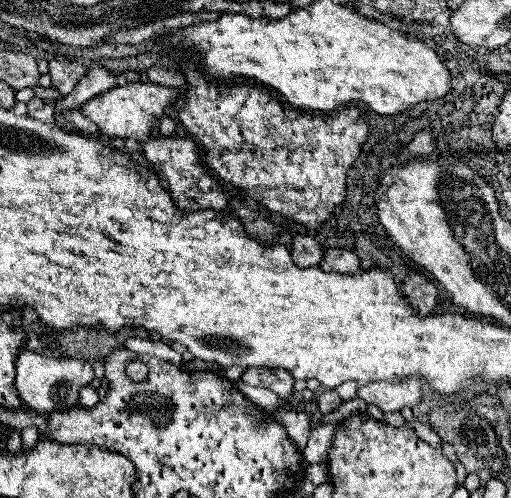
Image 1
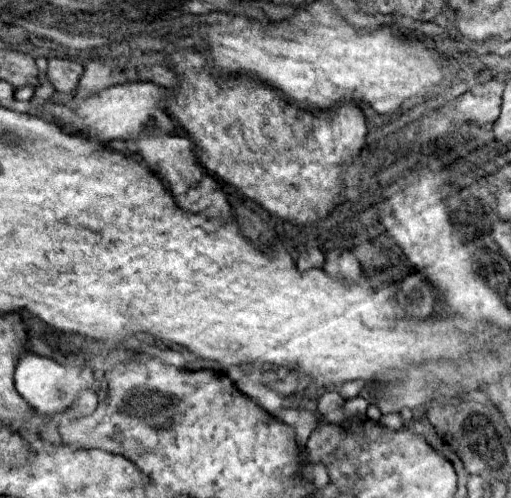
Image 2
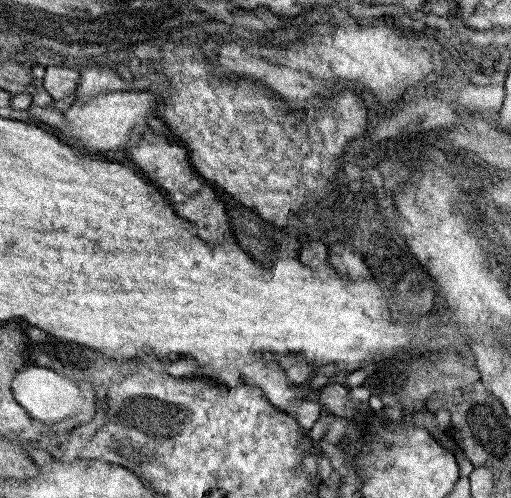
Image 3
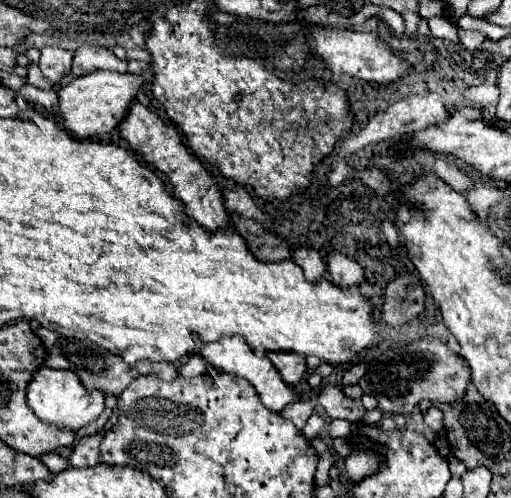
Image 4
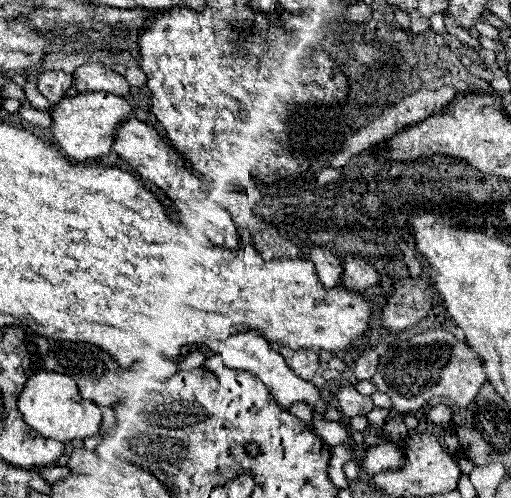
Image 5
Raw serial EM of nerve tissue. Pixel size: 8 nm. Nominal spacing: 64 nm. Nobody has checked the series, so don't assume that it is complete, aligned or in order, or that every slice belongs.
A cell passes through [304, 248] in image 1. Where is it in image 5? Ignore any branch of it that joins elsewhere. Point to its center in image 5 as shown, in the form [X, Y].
[330, 271]

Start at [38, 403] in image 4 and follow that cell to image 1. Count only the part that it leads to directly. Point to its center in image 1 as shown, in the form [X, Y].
[48, 385]

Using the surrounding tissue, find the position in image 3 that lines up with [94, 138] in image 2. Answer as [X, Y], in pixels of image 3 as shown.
[92, 147]

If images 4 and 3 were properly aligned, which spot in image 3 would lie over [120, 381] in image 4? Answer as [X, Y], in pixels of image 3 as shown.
[112, 381]

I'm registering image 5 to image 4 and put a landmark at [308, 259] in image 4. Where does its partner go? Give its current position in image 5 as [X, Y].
[318, 255]

